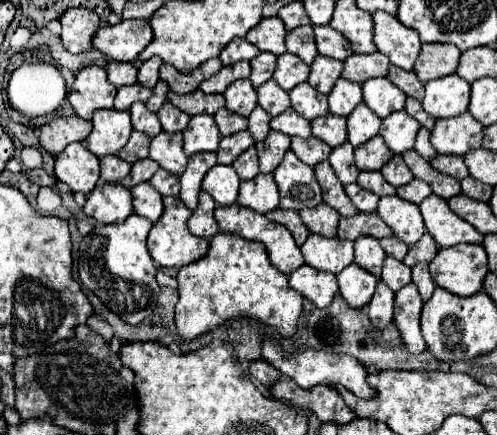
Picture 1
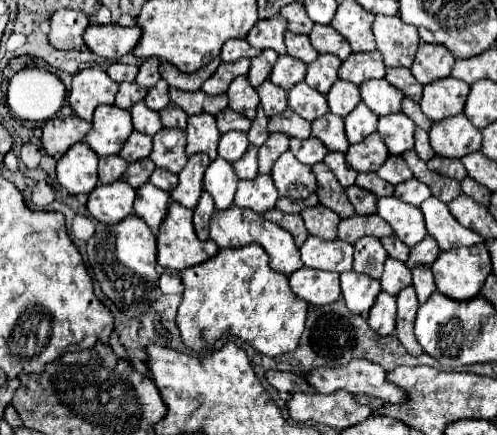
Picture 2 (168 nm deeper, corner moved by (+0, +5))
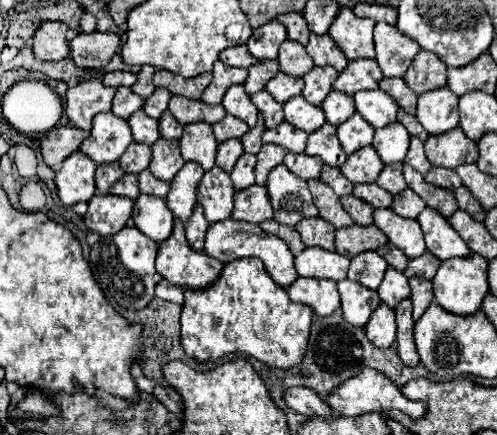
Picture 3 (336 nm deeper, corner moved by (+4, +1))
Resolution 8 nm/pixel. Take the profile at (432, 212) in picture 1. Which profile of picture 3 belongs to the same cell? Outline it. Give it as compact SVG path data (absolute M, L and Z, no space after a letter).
M426 207L418 215L418 223L420 223L422 231L424 231L426 249L434 257L438 257L440 261L446 261L446 259L452 259L452 257L466 257L466 255L470 255L470 249L462 241L462 237L434 209Z

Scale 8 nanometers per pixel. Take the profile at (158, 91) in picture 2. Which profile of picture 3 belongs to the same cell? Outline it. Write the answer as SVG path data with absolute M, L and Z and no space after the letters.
M156 89L152 93L152 97L146 99L144 113L154 117L154 119L160 119L160 115L168 109L168 101L170 101L170 91L168 89Z

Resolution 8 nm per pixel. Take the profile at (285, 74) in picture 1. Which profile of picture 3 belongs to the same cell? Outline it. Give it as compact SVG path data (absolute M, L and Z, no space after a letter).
M278 73L274 79L268 81L266 85L266 91L278 99L278 103L286 103L288 99L300 95L304 89L304 81L298 79L298 77L290 77L286 73Z

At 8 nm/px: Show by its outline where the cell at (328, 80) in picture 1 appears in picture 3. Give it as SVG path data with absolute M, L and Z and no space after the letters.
M314 67L312 71L308 71L302 79L306 83L302 95L308 103L312 105L320 105L324 101L324 97L332 91L332 83L336 81L338 71L332 67Z

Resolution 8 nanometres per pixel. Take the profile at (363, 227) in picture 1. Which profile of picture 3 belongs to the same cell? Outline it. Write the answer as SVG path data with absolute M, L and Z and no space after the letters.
M350 225L336 231L336 251L350 259L364 251L376 251L384 243L388 243L388 239L376 225Z

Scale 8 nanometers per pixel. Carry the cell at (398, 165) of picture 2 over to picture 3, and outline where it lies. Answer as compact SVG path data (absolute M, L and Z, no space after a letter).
M392 163L386 165L376 181L382 189L386 189L390 195L398 195L400 191L406 189L406 181L402 177L402 163Z

